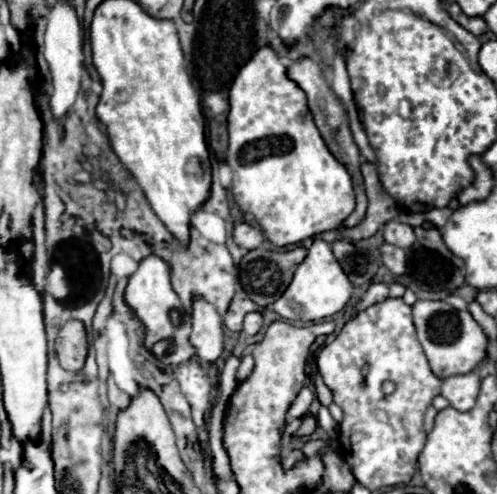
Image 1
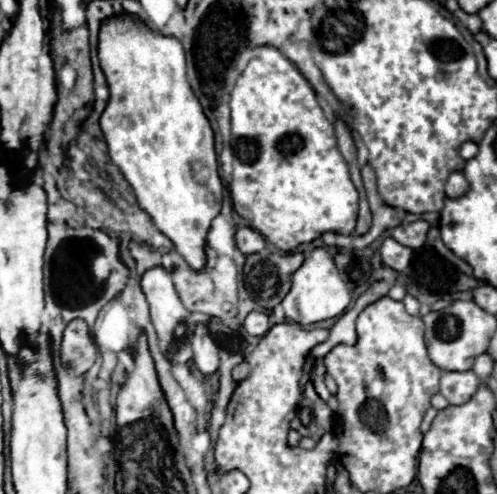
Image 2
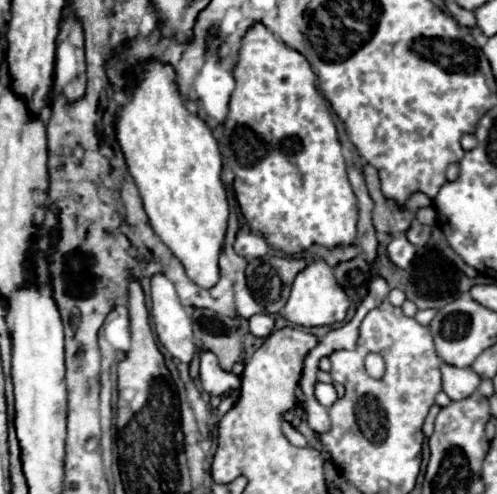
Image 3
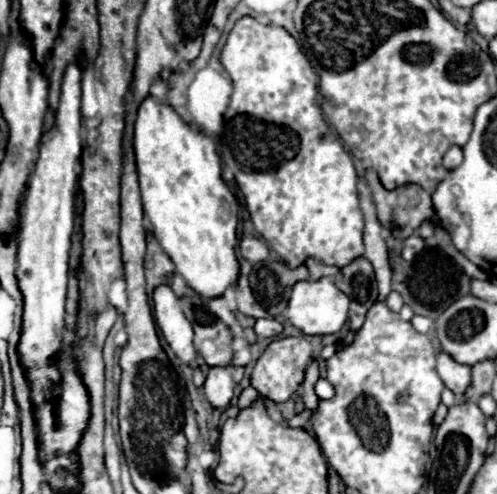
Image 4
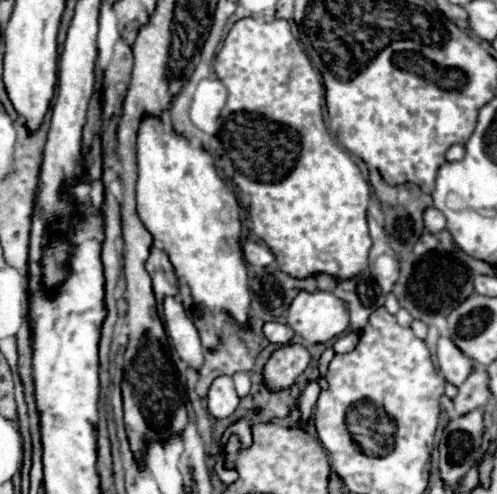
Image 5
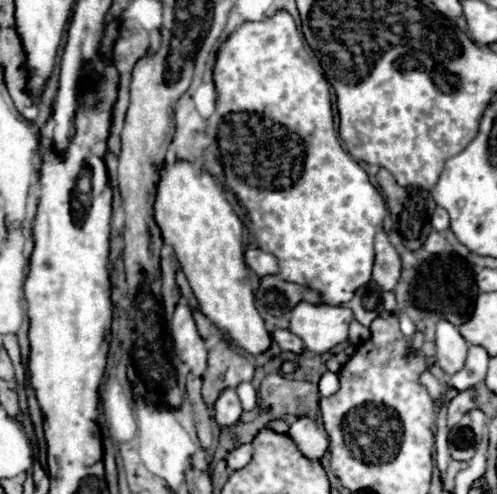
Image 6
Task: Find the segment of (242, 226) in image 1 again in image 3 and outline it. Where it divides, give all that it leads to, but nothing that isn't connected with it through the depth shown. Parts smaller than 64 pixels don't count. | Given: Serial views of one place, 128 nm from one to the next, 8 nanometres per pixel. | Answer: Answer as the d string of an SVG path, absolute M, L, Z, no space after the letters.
M240 230L236 234L236 242L234 242L234 250L244 256L246 260L254 260L260 258L268 252L268 244L260 234L248 232L248 230Z

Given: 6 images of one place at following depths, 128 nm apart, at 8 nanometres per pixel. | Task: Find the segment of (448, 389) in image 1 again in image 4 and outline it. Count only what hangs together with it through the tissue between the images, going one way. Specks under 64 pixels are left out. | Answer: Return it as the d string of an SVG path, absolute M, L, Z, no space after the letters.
M440 352L436 370L438 370L444 386L454 392L456 400L464 402L464 392L468 390L468 384L470 384L470 368L454 362L446 352Z

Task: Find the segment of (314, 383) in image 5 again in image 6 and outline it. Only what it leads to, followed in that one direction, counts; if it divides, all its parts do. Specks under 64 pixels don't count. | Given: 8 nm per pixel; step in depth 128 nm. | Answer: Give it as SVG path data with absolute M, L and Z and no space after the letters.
M300 416L288 430L288 436L296 442L300 452L310 460L320 460L328 450L326 432L320 430L312 416Z

